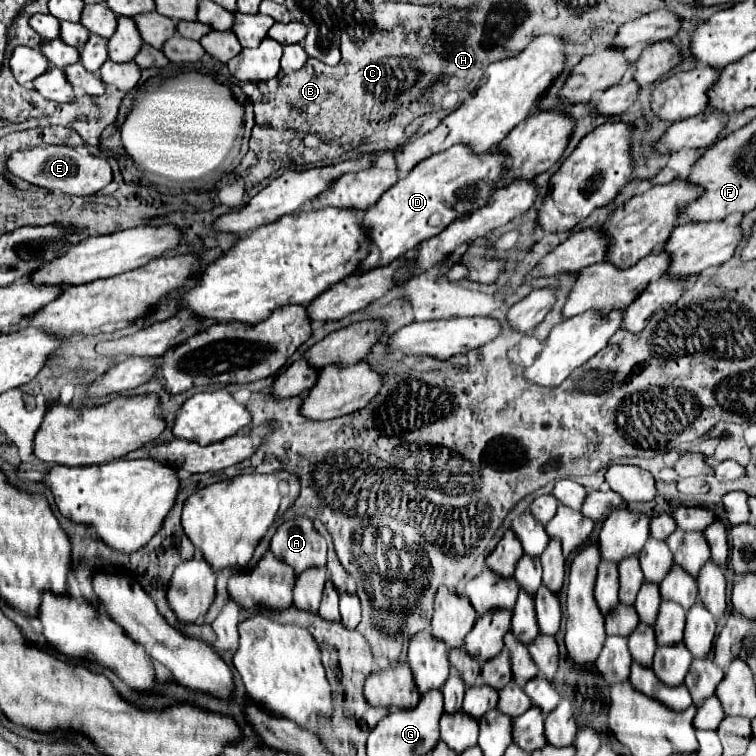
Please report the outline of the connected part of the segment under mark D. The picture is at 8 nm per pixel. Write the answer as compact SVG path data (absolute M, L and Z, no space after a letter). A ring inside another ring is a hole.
M451 146L419 162L365 212L363 226L369 234L369 254L359 262L353 274L365 274L391 264L395 258L413 250L419 242L439 234L455 218L485 206L489 196L495 192L495 182L503 176L503 162L505 154L497 154L495 150L471 154L467 146Z

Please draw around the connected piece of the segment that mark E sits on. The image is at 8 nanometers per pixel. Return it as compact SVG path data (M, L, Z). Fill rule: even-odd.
M35 146L27 150L17 150L7 158L5 166L9 174L15 174L29 184L73 196L91 196L111 182L111 166L105 158L81 156L69 146Z

